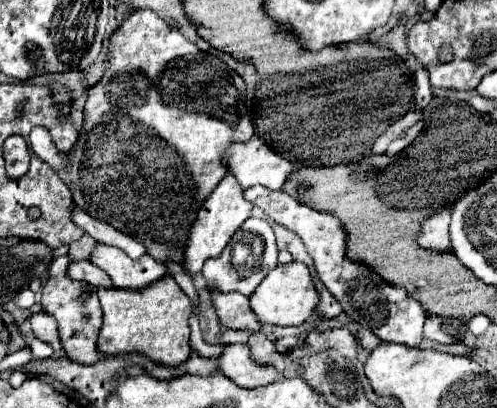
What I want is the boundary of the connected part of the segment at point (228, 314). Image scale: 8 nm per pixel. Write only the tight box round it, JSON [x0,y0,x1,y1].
[212,291,262,333]

